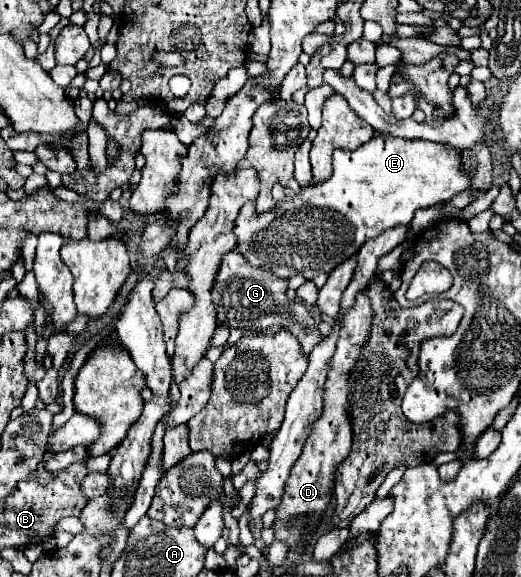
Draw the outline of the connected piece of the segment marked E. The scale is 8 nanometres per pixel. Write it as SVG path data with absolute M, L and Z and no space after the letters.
M373 136L367 144L363 144L361 148L357 148L355 152L349 152L349 150L335 150L333 154L333 176L319 184L319 186L307 186L307 188L301 188L301 192L293 192L293 190L283 190L281 186L275 186L273 190L273 198L275 200L283 200L283 206L279 206L279 210L271 210L267 214L255 214L255 204L247 204L243 206L243 210L239 212L237 220L235 220L235 236L239 238L239 246L237 250L249 260L253 262L253 266L265 266L267 270L275 270L275 274L279 274L279 278L291 278L295 274L301 274L305 276L307 280L311 280L313 276L317 276L319 272L331 272L335 266L339 266L343 260L347 260L349 256L353 256L361 246L363 242L383 234L385 230L389 230L391 226L397 226L397 224L409 224L415 210L419 208L429 208L429 206L437 206L441 202L449 202L453 196L461 194L463 190L467 190L471 186L471 174L465 166L465 158L463 158L463 152L453 148L453 146L447 146L447 144L435 144L435 142L427 142L427 140L403 140L403 138L387 138L387 136Z

